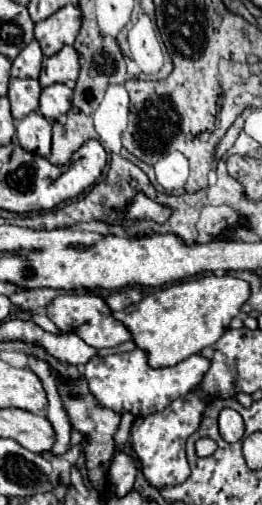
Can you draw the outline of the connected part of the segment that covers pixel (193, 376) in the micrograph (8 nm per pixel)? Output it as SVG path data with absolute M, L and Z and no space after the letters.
M140 348L126 354L94 356L86 364L84 378L88 378L90 390L102 406L116 410L118 414L132 412L134 416L148 416L164 410L172 400L186 396L190 390L196 390L210 368L210 360L204 358L202 354L194 354L184 362L168 368L152 368L146 360L148 352Z

